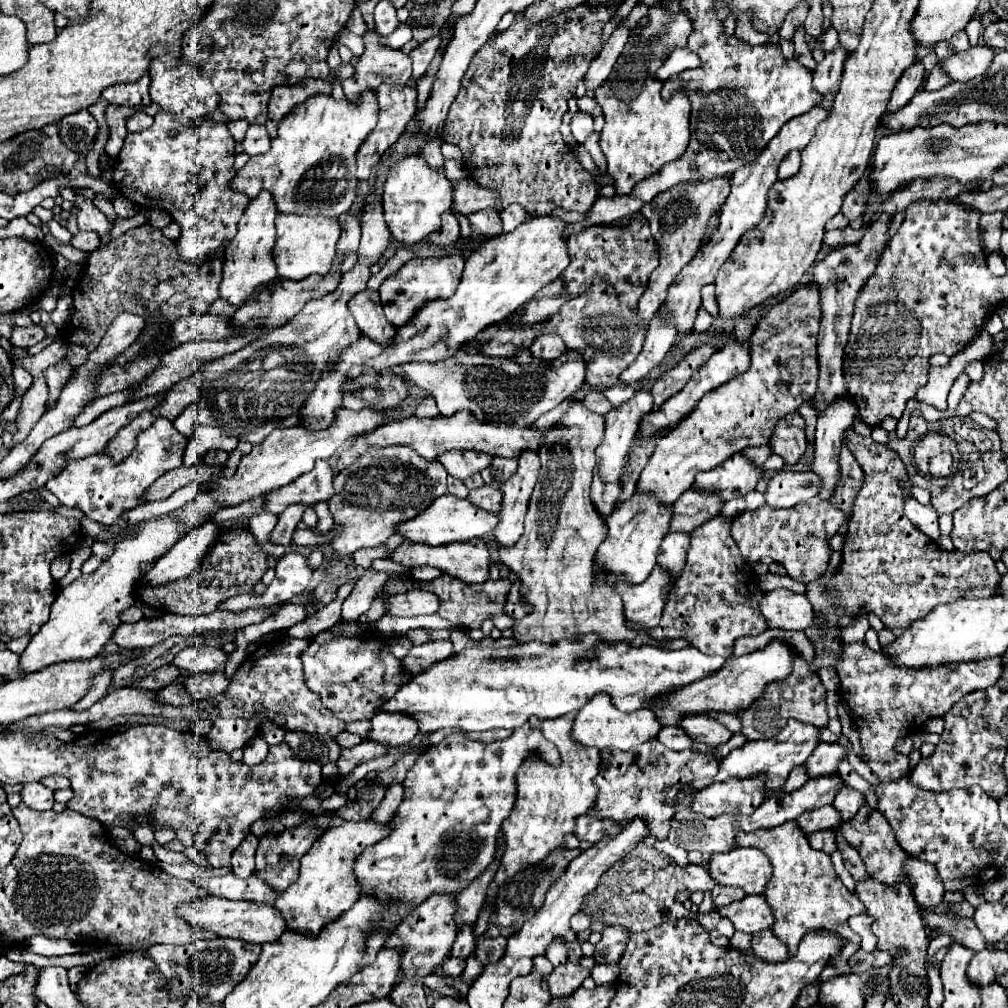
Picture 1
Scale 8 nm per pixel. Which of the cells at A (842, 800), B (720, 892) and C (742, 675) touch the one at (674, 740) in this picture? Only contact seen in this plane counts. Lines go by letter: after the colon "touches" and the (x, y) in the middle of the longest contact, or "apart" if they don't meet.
A: apart
B: apart
C: touches (671, 725)

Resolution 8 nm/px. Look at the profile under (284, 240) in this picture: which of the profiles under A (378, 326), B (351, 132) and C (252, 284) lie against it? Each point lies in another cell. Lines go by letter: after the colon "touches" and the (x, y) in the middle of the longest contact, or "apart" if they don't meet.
A: apart
B: touches (307, 215)
C: touches (273, 245)

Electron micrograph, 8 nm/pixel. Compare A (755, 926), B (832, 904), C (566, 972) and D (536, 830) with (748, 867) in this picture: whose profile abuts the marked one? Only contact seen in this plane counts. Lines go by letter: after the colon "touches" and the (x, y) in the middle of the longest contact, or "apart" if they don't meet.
A: touches (754, 893)
B: touches (765, 856)
C: apart
D: apart

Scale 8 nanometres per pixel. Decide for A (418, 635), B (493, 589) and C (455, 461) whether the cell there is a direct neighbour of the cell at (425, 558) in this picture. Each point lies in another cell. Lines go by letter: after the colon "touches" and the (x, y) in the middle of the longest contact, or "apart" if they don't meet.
A: apart
B: touches (464, 581)
C: apart

